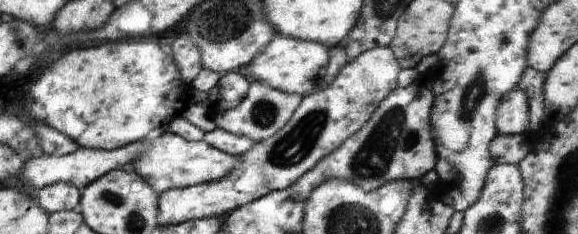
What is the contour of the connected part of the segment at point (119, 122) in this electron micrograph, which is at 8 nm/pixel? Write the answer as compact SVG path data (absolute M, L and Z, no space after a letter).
M105 42L101 46L79 48L63 54L43 72L33 86L33 98L45 108L47 117L43 122L66 134L75 144L88 149L118 149L145 139L147 132L181 117L193 104L194 87L183 84L178 65L171 60L171 54L165 54L153 42Z

